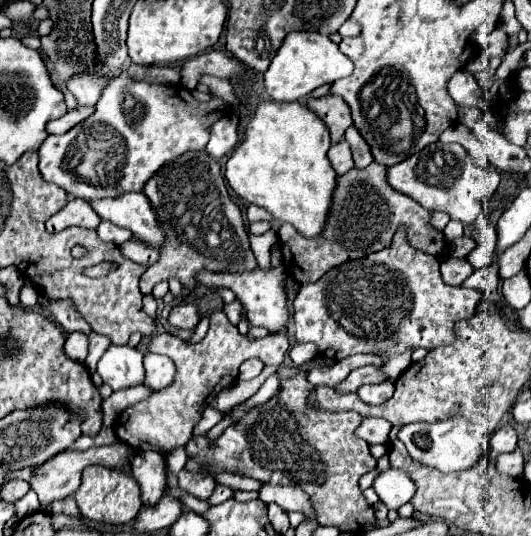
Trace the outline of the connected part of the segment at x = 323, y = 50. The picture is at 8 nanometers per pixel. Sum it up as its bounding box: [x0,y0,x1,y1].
[265,32,353,102]

